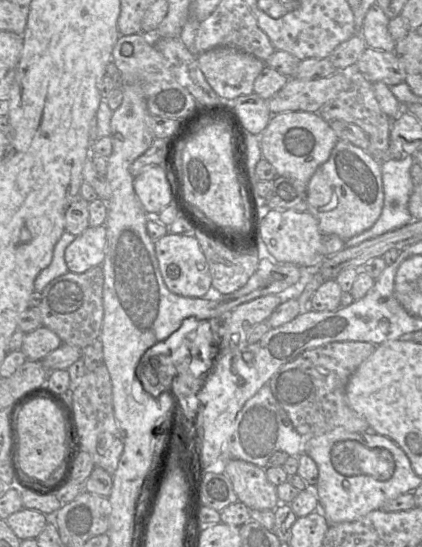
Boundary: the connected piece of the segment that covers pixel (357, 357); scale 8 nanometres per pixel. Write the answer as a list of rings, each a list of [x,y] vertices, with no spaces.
[[[332,342],[306,350],[291,362],[283,365],[269,380],[272,393],[288,414],[294,428],[304,438],[311,438],[342,427],[349,432],[370,431],[368,422],[351,409],[346,402],[346,386],[351,375],[375,351],[376,346],[369,342]]]

